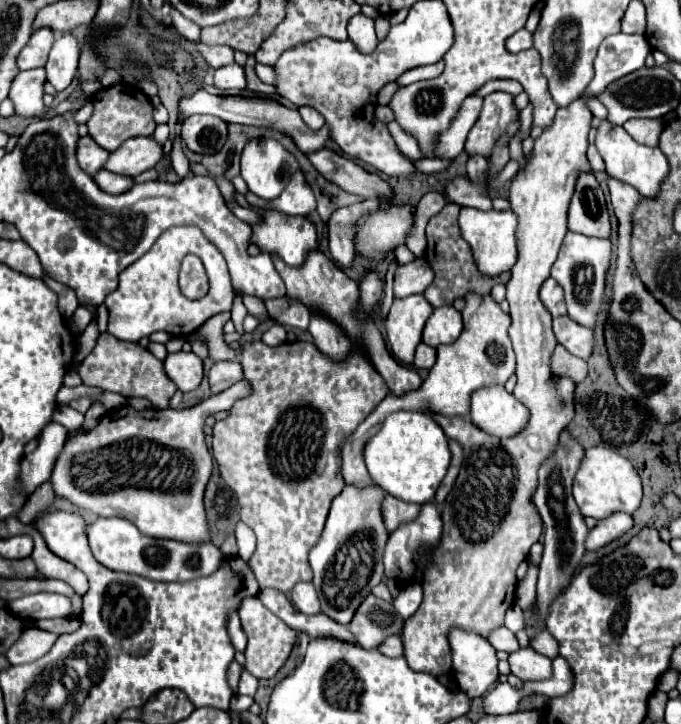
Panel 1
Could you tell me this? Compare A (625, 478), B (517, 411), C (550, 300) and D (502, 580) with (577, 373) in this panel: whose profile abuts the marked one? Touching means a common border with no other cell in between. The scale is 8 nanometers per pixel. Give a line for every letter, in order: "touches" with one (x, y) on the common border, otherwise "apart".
A: apart
B: apart
C: apart
D: touches (551, 368)

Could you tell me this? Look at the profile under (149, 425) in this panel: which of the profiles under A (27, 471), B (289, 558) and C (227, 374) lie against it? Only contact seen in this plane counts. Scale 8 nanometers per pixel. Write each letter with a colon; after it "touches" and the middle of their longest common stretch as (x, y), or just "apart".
A: touches (58, 455)
B: touches (244, 395)
C: touches (225, 389)

